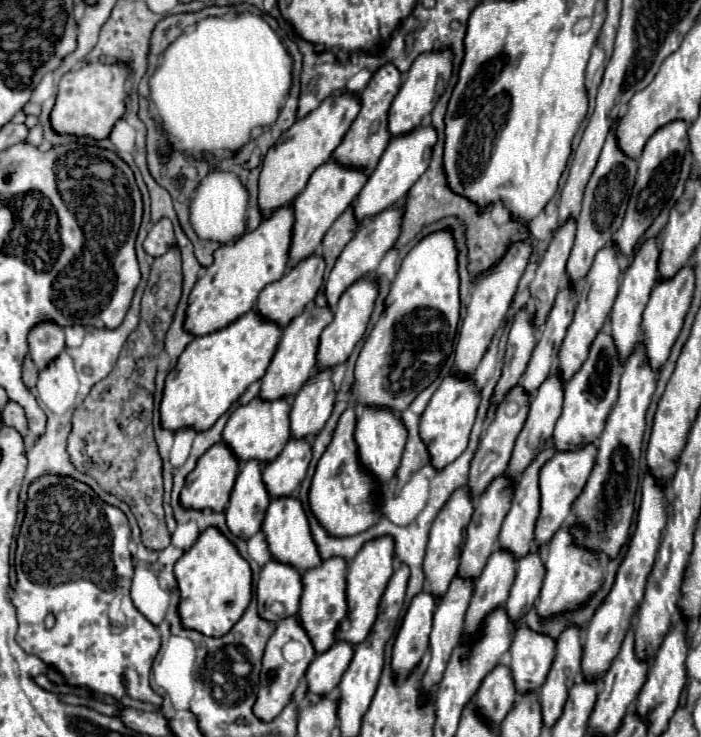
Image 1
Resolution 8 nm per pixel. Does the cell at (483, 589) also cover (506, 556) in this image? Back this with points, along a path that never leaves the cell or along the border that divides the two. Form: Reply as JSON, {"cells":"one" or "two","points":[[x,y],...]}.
{"cells":"one","points":[[490,572]]}

